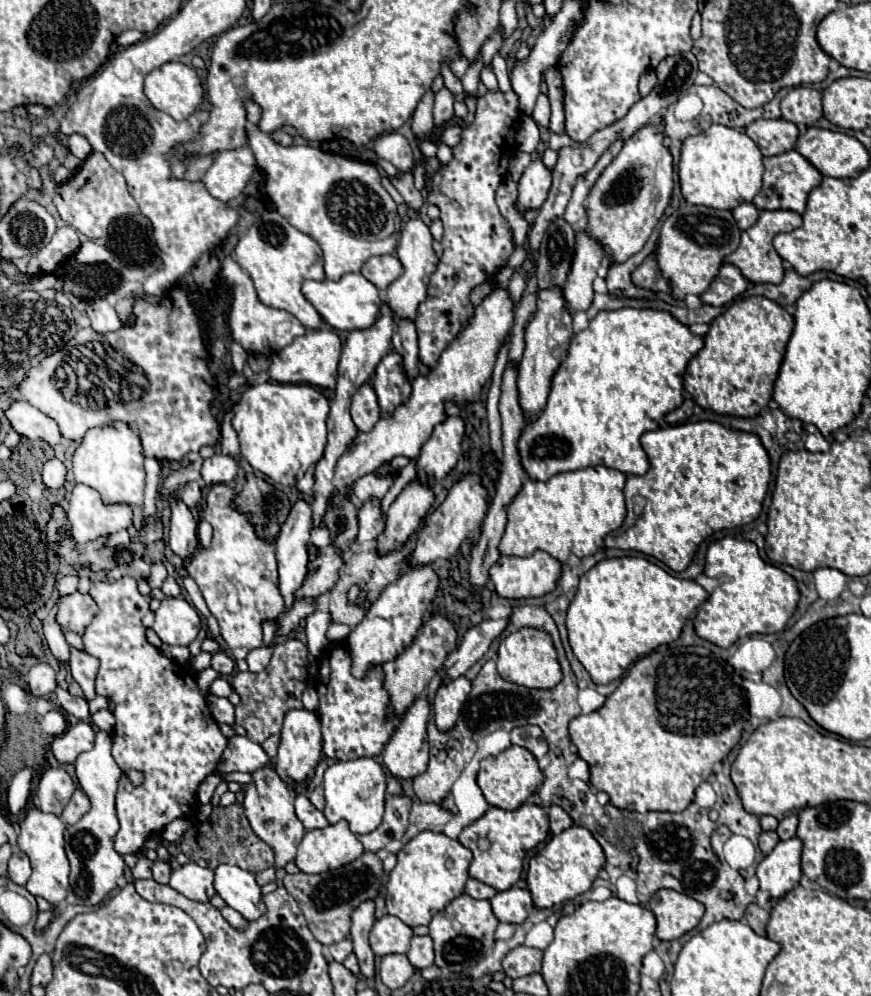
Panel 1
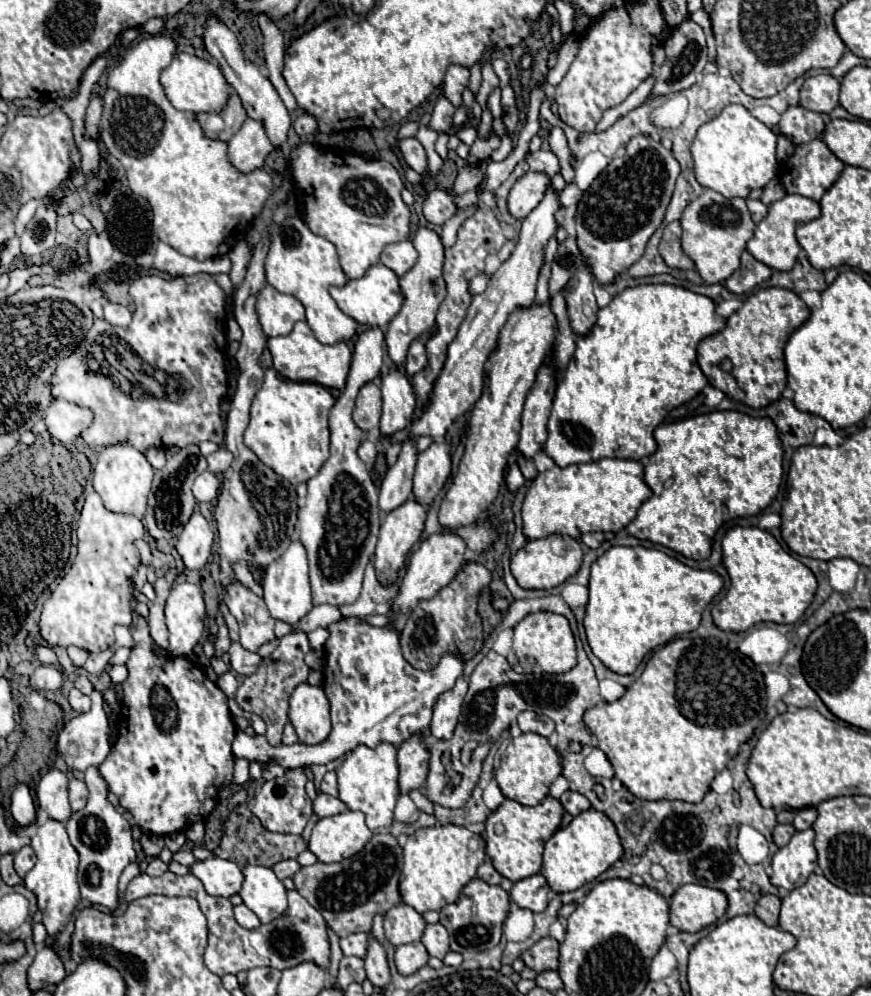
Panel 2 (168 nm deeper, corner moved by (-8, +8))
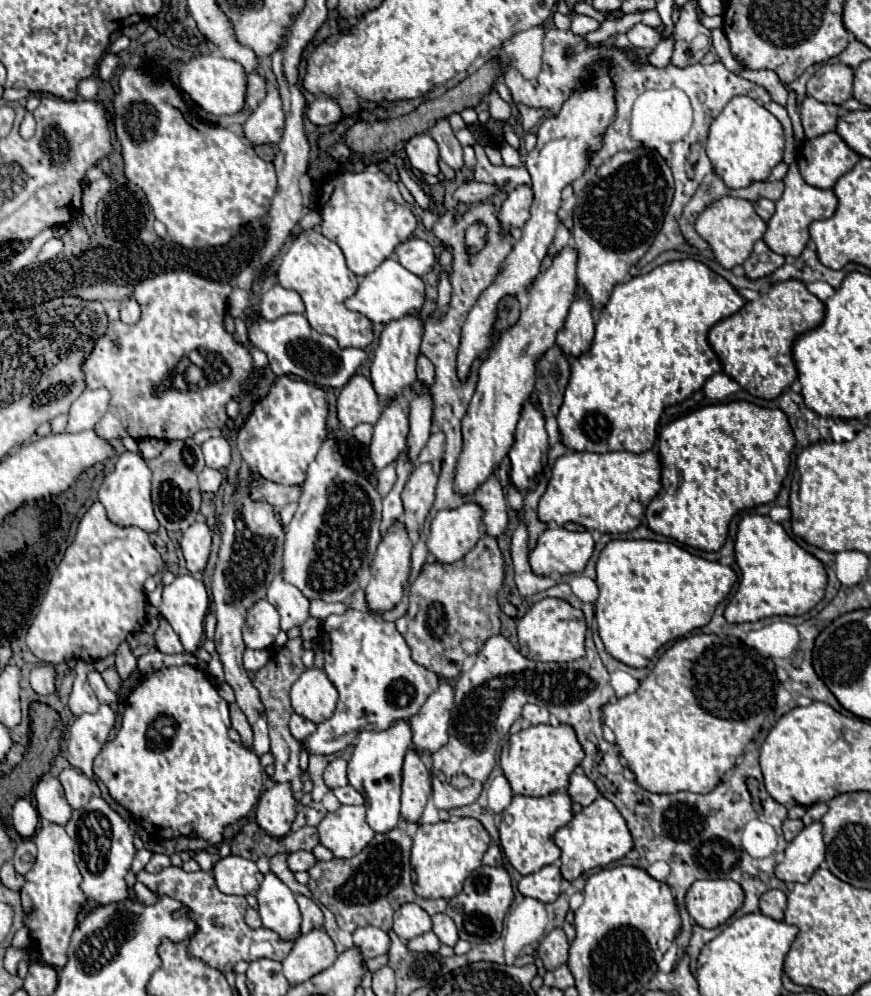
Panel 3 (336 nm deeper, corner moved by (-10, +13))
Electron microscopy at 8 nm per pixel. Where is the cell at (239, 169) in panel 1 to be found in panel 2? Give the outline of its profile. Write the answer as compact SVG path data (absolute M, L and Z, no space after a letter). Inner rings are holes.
M246 120L238 134L228 142L228 162L242 174L254 172L274 150L262 122Z

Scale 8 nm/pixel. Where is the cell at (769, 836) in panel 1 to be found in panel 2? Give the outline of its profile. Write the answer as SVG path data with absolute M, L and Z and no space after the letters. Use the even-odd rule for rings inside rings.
M778 824L778 826L774 828L774 832L772 832L772 838L774 838L776 846L782 848L782 846L786 846L786 842L792 838L794 832L796 832L796 830L794 830L790 824Z

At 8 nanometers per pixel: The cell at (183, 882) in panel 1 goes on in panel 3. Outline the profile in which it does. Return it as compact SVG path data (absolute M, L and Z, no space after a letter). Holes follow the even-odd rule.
M228 855L228 857L220 859L214 865L212 873L214 873L218 889L228 895L248 895L248 891L242 887L242 877L244 875L260 877L256 863L250 859L238 857L238 855Z

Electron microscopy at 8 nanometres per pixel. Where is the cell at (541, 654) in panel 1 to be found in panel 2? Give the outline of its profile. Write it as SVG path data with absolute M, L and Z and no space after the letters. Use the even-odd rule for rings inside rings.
M552 612L528 614L514 626L514 646L508 654L508 664L518 674L564 674L572 670L576 666L576 642L568 620Z

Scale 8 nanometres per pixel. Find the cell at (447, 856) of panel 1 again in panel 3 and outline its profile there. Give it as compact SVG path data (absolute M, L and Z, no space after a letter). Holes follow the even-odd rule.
M460 817L454 821L440 821L434 825L420 825L412 845L412 867L416 871L416 895L426 899L452 899L462 891L464 879L482 865L482 857L490 845L490 835L474 817Z

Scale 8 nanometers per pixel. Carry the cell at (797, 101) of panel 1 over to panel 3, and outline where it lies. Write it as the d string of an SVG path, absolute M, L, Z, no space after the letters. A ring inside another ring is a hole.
M826 63L822 69L808 81L808 95L822 101L842 105L852 97L852 79L854 69L842 63Z

